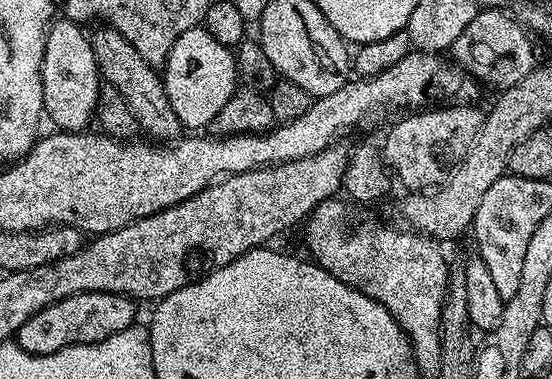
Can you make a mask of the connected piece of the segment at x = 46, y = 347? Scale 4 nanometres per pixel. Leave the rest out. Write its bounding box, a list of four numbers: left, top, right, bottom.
[17,293,136,355]

